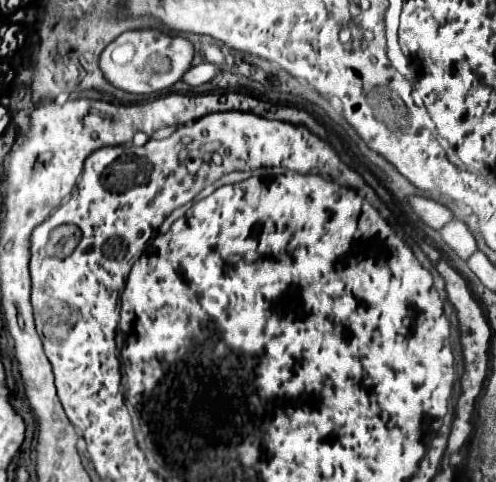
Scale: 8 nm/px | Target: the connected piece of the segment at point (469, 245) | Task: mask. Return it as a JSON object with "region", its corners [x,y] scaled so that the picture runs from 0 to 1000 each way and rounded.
{"region":[[[911,456],[911,465],[903,465],[903,473],[887,477],[895,502],[931,535],[931,539],[944,539],[960,519],[964,519],[964,506],[960,506],[960,494],[956,485],[948,481],[948,473],[927,461],[927,456]]]}

